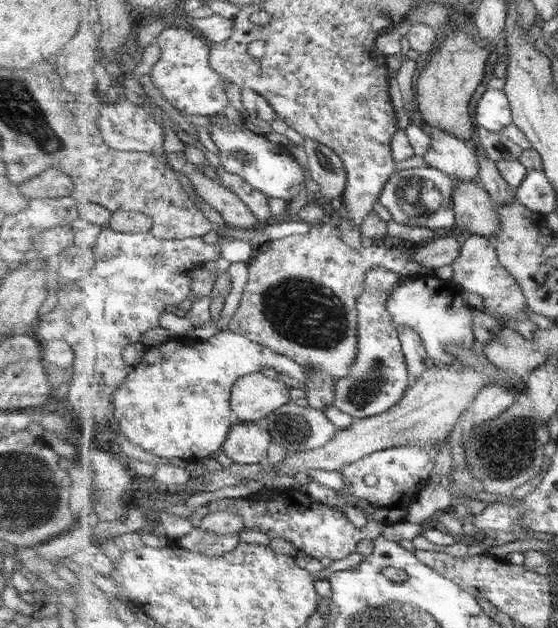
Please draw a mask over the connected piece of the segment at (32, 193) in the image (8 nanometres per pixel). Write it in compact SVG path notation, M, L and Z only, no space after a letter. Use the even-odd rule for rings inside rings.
M48 167L33 178L18 185L18 192L26 199L56 199L73 195L71 179L59 169Z

